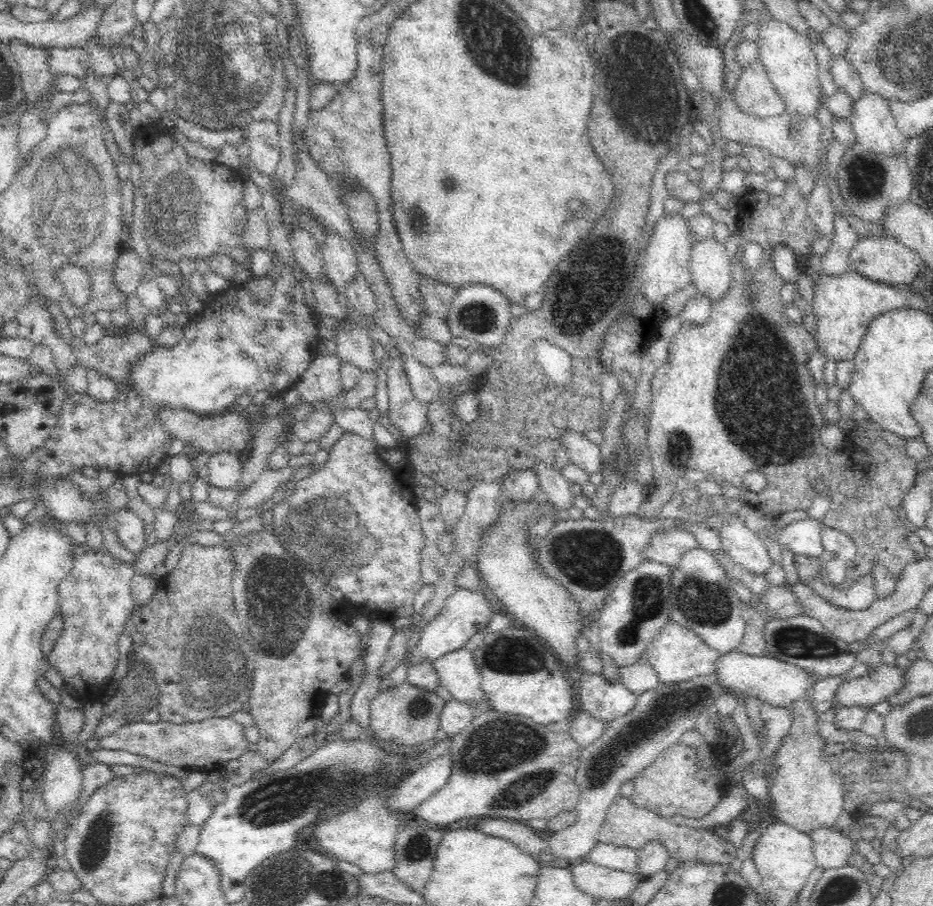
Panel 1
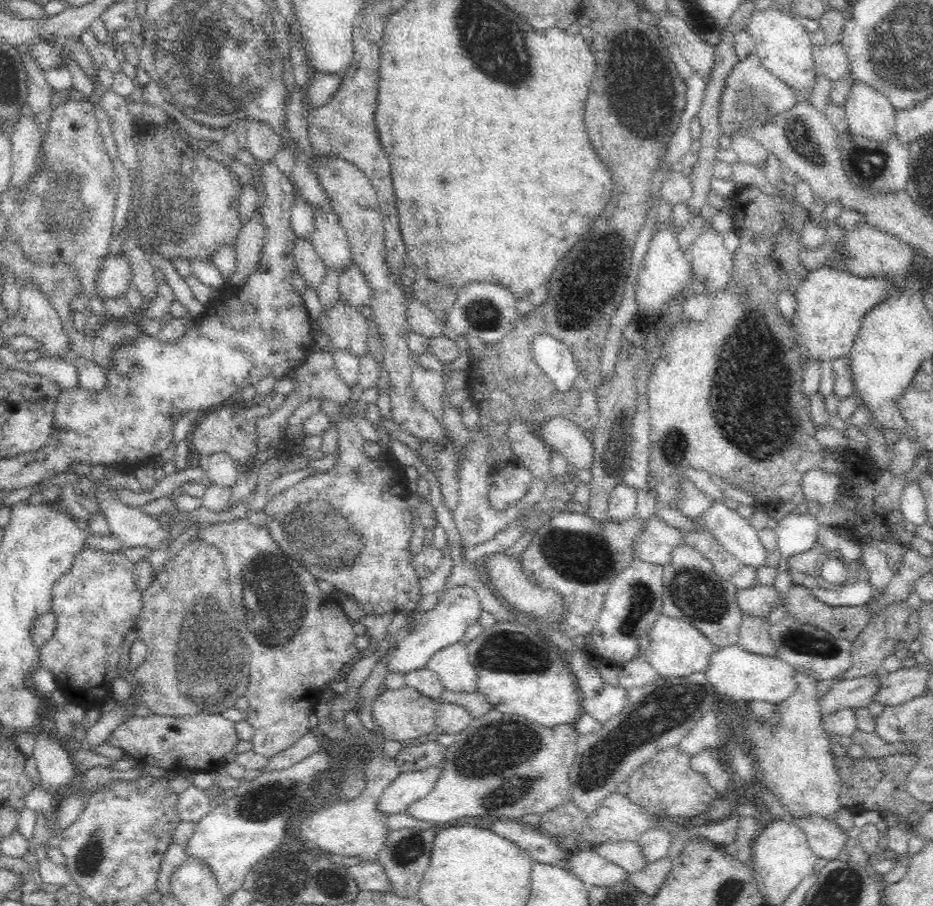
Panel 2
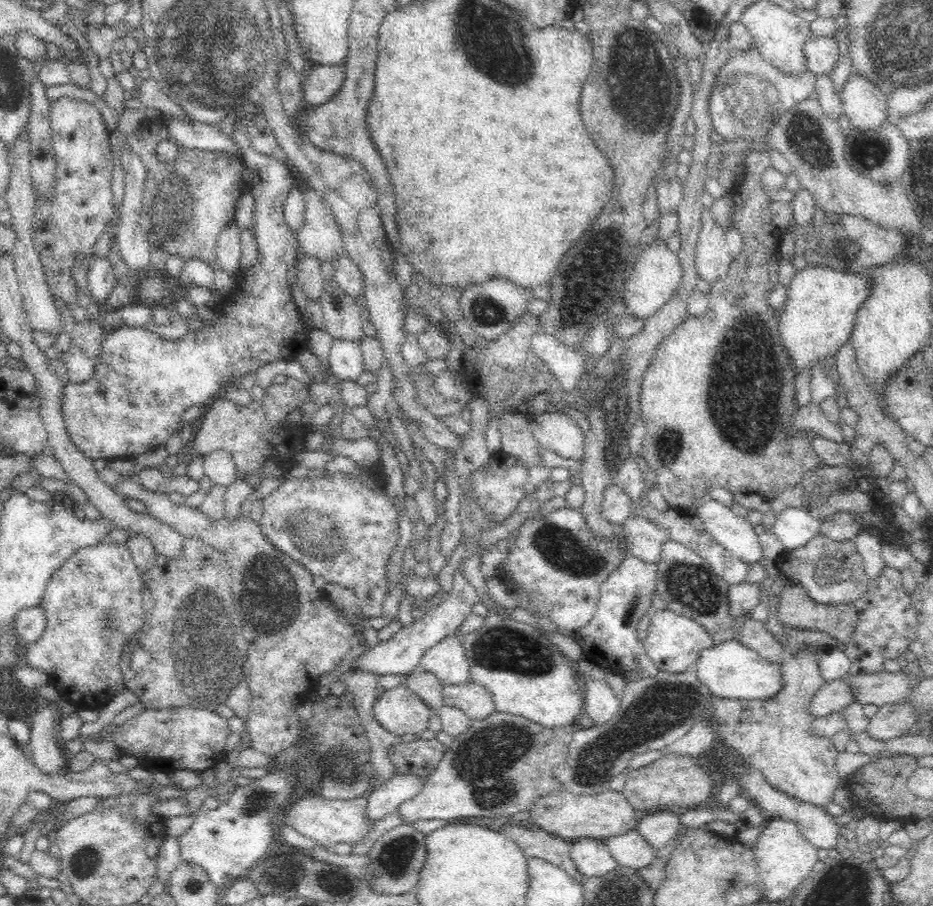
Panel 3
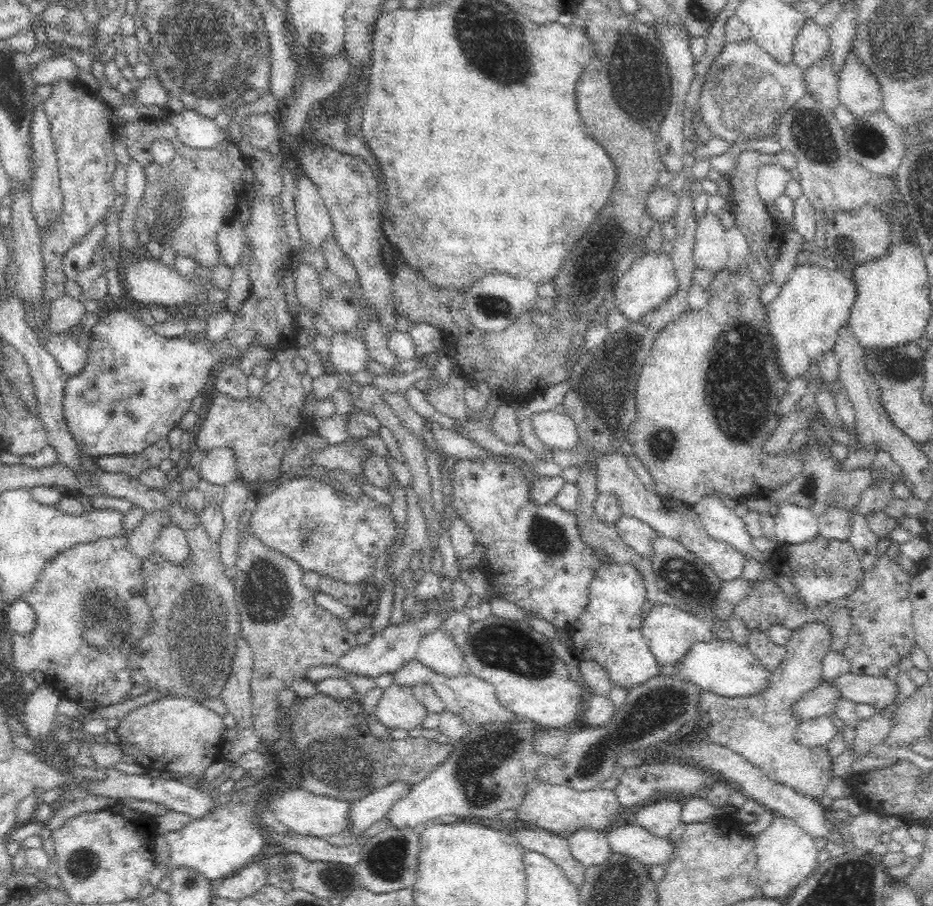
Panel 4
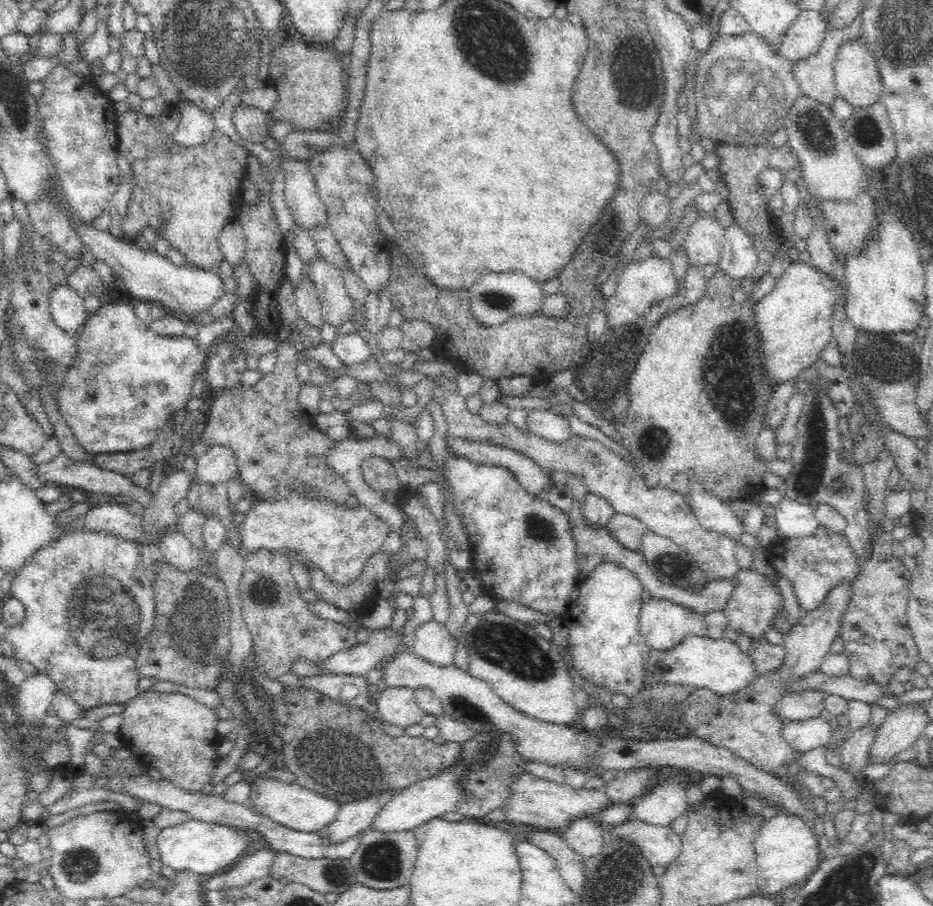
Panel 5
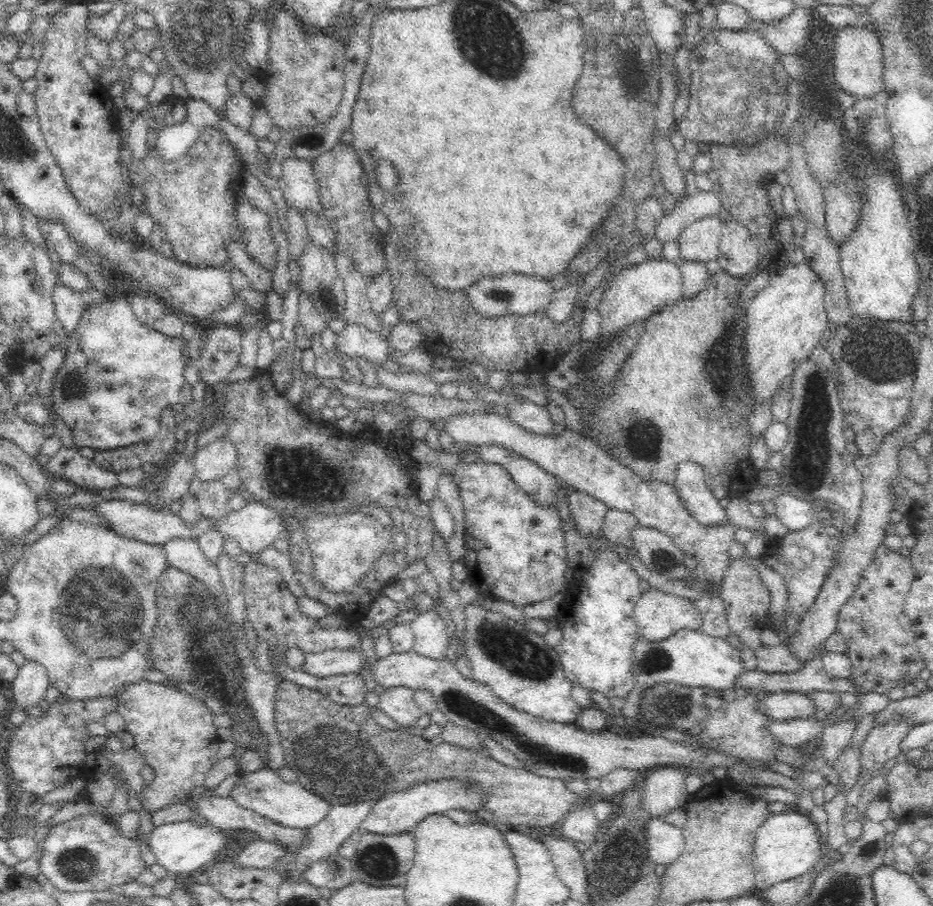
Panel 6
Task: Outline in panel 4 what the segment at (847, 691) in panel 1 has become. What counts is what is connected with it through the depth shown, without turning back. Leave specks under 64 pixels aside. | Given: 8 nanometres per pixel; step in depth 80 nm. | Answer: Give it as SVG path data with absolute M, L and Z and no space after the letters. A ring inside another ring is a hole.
M824 681L818 688L804 695L793 706L793 712L804 720L830 715L835 712L840 699L844 699L843 694L833 681Z

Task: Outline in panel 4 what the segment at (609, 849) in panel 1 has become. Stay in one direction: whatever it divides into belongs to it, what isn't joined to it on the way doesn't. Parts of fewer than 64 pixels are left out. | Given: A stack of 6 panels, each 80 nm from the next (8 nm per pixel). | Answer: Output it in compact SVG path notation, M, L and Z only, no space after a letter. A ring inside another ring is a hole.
M635 822L607 832L607 840L611 853L622 855L645 867L666 864L674 848L667 839L655 838Z

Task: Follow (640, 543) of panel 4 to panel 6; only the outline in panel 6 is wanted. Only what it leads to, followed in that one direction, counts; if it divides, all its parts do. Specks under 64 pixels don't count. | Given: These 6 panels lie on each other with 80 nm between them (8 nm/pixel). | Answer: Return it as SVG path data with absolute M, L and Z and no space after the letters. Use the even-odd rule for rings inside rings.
M609 509L601 533L618 547L633 548L633 530L636 527L639 527L639 522L634 515Z

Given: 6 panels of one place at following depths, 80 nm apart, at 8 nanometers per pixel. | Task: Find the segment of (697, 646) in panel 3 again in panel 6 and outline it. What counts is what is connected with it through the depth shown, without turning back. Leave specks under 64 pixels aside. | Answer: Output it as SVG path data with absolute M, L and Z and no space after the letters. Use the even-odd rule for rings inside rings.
M652 588L640 595L634 616L639 636L650 643L661 643L681 630L700 631L703 627L694 603Z

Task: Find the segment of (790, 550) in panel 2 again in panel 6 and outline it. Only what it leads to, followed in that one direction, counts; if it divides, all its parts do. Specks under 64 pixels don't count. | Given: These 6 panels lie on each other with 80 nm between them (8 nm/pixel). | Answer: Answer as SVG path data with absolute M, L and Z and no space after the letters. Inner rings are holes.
M784 492L775 501L775 515L786 526L788 533L807 529L814 520L815 510L811 503Z

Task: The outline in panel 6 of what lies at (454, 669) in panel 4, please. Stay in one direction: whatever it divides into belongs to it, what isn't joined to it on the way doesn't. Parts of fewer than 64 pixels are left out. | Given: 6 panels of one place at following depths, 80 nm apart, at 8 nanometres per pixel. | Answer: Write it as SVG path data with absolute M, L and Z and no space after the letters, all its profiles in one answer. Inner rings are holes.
M435 611L418 615L412 622L413 647L417 655L432 660L447 660L447 650L450 646L450 636L446 631L443 618Z

